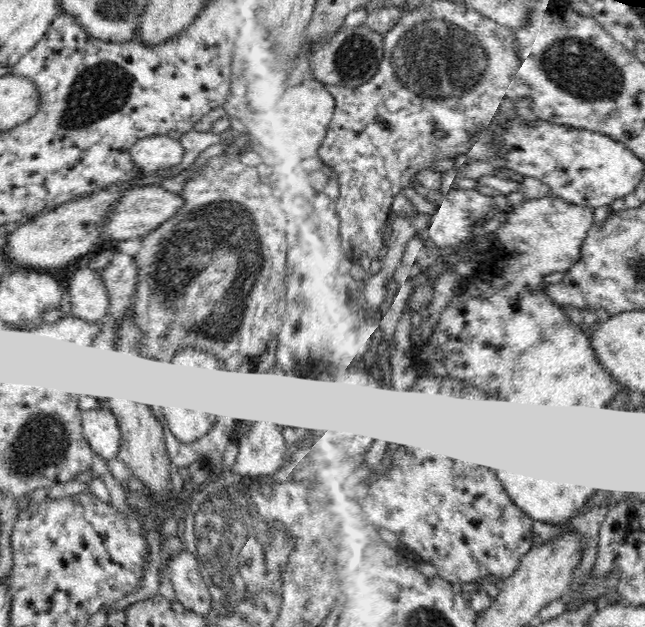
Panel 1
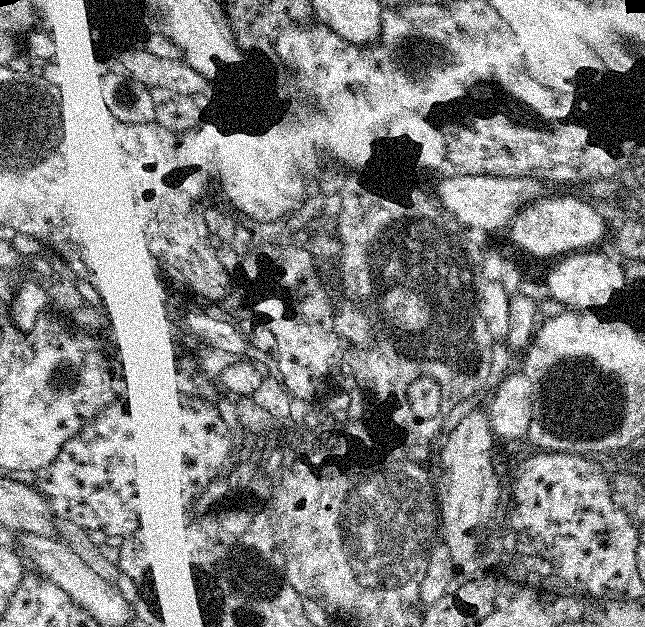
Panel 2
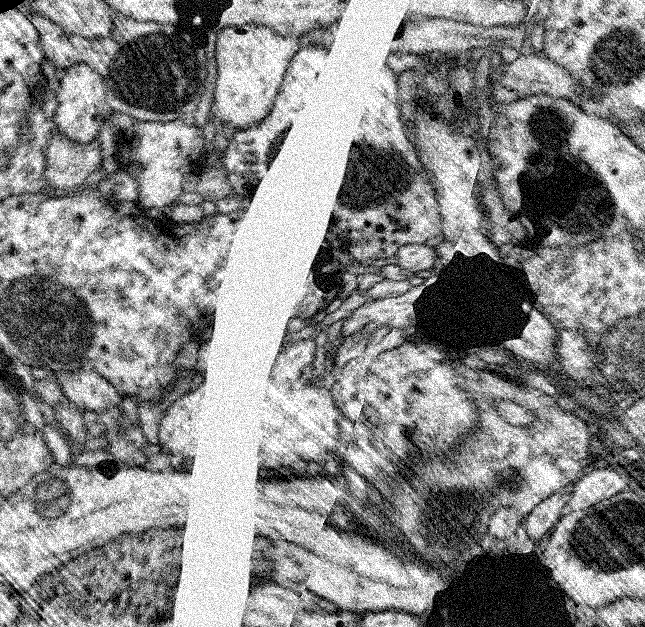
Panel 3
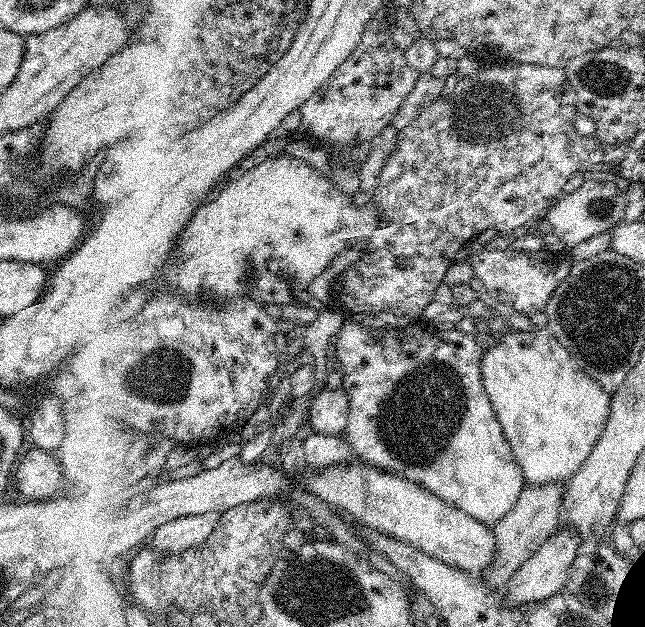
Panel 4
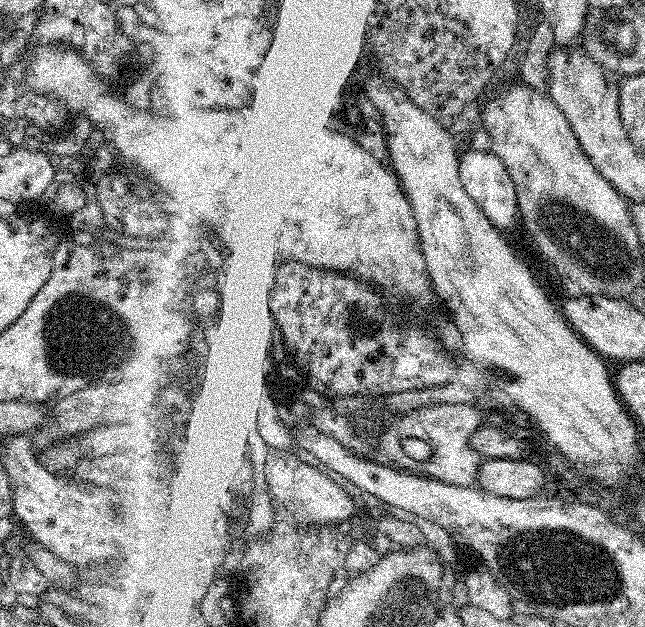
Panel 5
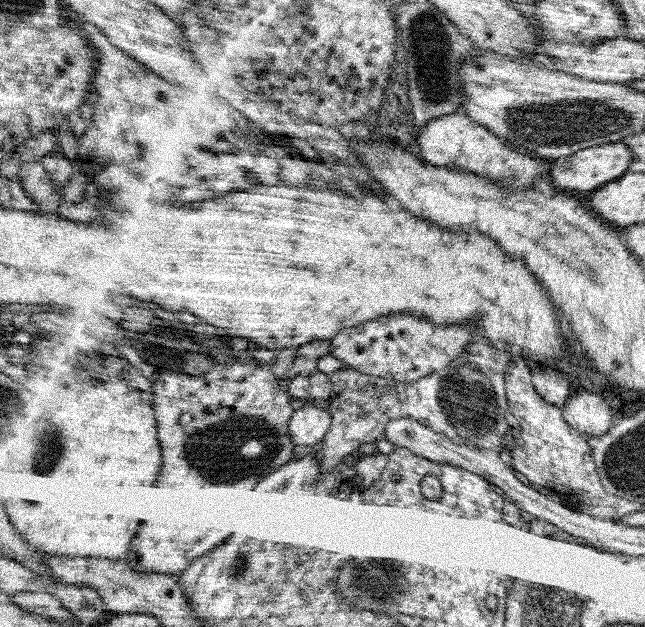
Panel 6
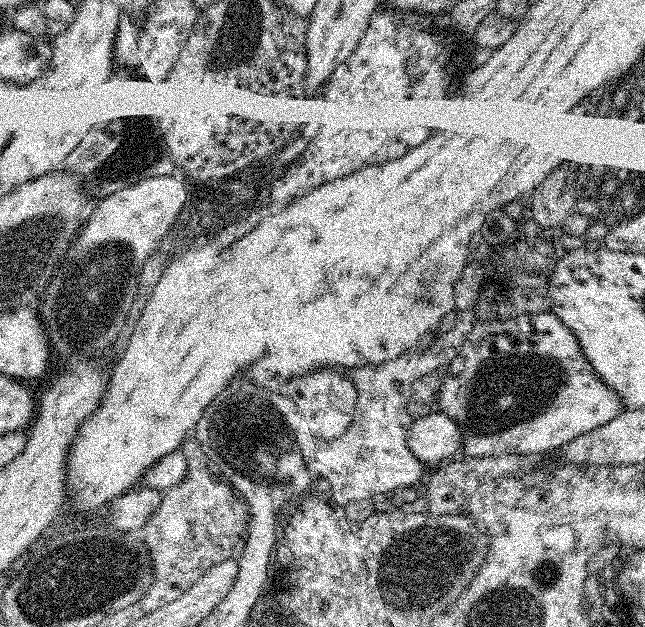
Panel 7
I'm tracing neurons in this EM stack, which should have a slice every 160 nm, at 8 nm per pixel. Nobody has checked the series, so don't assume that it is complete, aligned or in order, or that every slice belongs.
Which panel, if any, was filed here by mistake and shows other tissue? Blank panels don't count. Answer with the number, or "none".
none

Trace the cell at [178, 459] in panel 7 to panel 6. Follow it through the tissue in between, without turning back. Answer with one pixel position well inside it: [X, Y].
[553, 387]

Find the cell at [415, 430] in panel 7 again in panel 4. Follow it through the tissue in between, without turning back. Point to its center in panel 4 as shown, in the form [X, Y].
[328, 413]

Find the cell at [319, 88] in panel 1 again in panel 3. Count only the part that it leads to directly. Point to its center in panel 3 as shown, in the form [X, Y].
[282, 417]

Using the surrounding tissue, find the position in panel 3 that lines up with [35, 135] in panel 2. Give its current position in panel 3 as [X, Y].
[69, 324]

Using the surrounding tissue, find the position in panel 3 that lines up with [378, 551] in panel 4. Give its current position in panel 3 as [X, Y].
[484, 185]

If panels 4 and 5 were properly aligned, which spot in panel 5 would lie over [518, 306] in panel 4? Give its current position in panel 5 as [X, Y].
[12, 213]

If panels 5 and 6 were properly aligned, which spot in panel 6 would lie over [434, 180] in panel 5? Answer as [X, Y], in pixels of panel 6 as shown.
[403, 178]

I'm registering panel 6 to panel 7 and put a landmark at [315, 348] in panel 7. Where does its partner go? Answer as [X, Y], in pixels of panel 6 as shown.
[381, 319]

